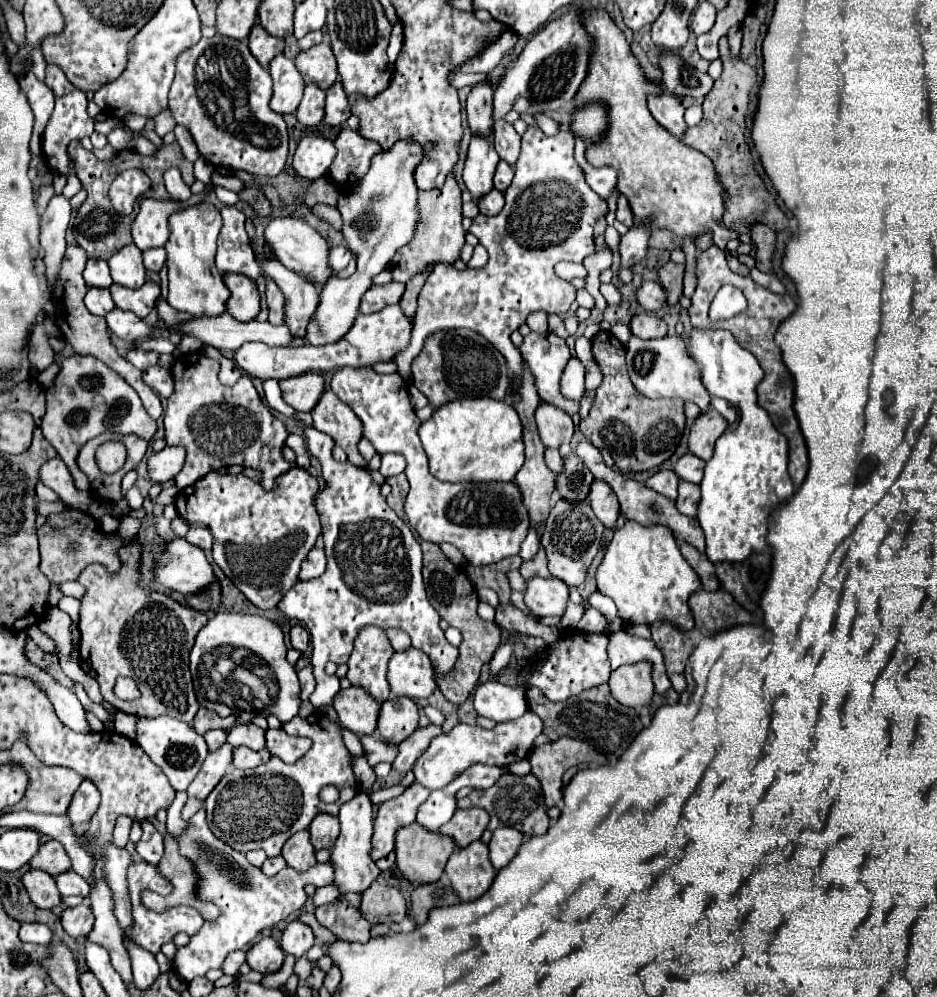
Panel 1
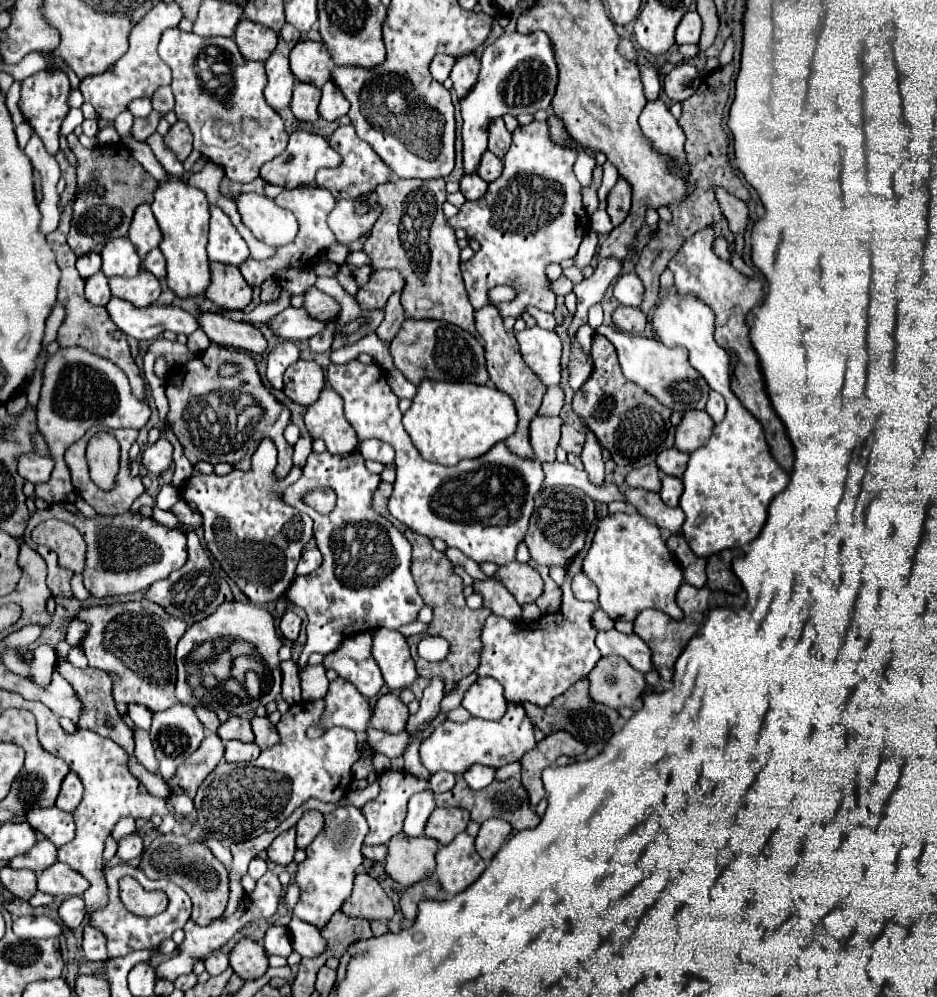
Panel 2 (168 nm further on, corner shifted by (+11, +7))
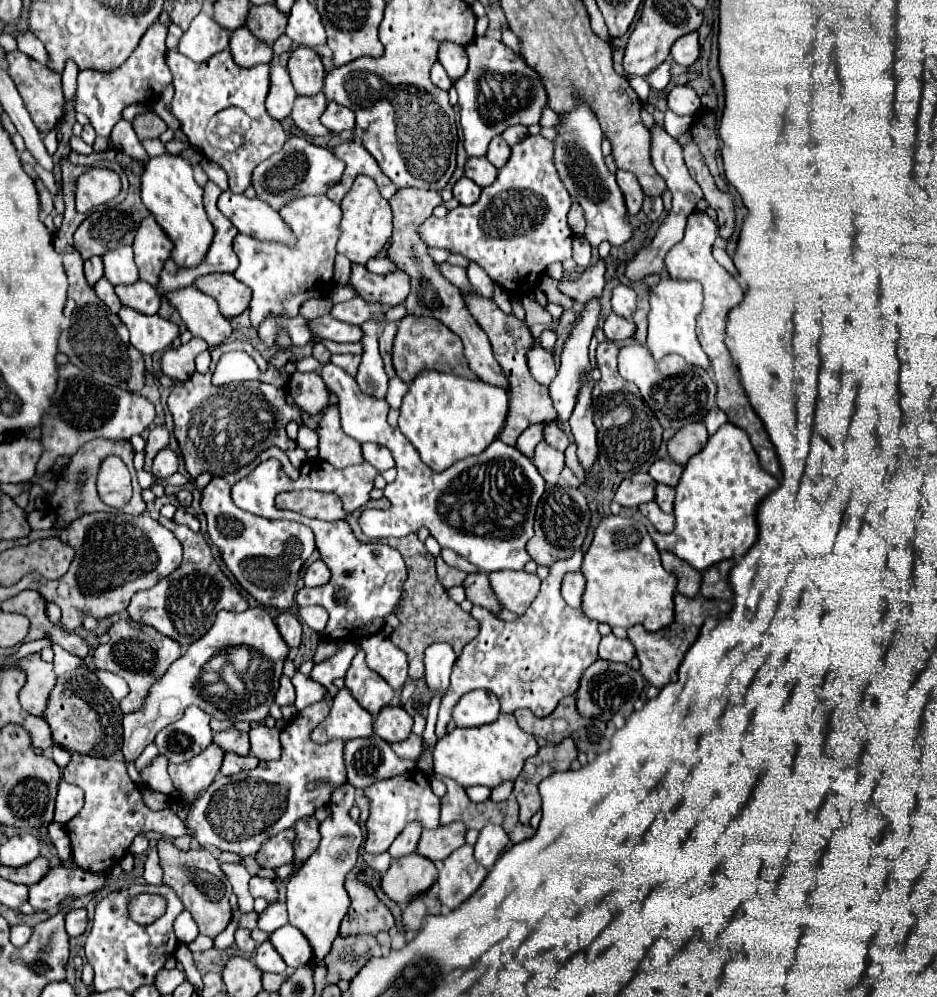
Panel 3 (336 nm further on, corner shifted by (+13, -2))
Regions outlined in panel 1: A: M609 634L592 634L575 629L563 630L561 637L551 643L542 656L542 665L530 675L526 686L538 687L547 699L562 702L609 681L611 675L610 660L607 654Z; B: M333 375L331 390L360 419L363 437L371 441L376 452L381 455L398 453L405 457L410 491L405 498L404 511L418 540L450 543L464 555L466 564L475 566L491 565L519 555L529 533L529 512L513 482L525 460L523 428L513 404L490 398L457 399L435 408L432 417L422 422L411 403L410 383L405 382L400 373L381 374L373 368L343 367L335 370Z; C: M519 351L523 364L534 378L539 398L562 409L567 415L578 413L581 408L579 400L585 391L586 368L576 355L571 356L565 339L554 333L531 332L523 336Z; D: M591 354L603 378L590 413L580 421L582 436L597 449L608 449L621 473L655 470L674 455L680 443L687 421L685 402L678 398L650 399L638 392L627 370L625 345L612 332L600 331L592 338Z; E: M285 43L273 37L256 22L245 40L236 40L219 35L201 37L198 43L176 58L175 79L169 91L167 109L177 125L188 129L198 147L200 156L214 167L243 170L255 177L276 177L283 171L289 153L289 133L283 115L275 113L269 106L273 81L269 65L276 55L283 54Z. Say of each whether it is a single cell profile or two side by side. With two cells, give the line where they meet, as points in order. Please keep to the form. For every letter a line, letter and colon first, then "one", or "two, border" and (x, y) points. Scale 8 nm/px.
A: one
B: two, border (422, 422), (417, 434), (432, 474), (449, 482), (512, 482)
C: two, border (570, 355), (560, 377), (560, 391), (567, 397), (578, 401)
D: one
E: two, border (248, 39), (247, 44), (251, 54), (265, 68), (268, 68)

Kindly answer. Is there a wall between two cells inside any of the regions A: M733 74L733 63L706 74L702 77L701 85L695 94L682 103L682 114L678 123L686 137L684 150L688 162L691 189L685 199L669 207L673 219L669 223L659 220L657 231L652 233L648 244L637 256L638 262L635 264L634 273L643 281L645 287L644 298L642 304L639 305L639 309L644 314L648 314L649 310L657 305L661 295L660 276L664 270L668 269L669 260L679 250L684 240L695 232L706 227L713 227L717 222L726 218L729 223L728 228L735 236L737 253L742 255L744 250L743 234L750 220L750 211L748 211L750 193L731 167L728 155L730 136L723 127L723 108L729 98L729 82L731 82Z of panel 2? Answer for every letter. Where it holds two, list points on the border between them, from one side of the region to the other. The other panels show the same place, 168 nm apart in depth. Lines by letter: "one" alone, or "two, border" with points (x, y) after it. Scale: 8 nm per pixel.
A: two, border (748, 202), (716, 185), (713, 188), (714, 196), (724, 217)

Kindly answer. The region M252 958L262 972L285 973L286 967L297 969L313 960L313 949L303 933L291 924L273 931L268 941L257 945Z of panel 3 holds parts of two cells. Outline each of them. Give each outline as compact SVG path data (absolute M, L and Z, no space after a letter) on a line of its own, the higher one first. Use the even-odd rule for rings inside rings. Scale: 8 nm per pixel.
M291 924L273 931L268 939L277 949L279 955L288 967L297 969L304 967L313 960L313 949L303 933Z
M264 941L257 946L258 948L255 949L252 958L255 965L257 965L262 972L285 973L285 969L288 965L282 960L281 955L279 955L277 949L273 947L271 942Z

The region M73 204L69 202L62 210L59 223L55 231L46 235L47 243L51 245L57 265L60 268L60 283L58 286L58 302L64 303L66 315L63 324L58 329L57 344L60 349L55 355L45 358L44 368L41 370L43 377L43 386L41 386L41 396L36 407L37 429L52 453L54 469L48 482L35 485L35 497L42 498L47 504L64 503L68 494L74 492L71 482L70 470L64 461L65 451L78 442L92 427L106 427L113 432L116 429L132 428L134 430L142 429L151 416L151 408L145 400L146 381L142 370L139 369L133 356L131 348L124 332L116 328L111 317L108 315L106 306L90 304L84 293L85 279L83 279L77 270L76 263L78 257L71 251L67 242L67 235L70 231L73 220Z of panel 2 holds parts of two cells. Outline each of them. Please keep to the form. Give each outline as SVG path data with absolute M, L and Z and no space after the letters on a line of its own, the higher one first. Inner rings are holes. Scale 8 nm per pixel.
M74 201L69 202L69 204L65 206L56 230L46 235L47 243L51 245L51 249L57 260L57 265L59 265L60 268L58 302L64 303L66 307L64 322L62 322L63 324L61 324L58 329L59 332L55 344L60 348L81 347L84 348L85 351L91 352L94 356L110 360L110 362L113 362L115 366L125 372L135 396L138 396L139 399L145 399L146 381L143 377L142 370L139 369L131 355L131 348L129 347L129 342L127 342L128 336L126 336L124 332L120 332L119 328L116 328L116 324L114 324L108 315L106 306L90 304L90 301L87 301L85 297L85 279L79 275L76 267L78 257L71 251L69 243L67 242L67 235L73 220L73 204Z
M81 347L60 348L55 355L45 358L44 368L41 370L43 386L41 396L36 407L37 429L52 453L54 469L48 482L35 485L35 497L42 498L47 504L64 503L68 494L74 492L71 482L70 470L64 461L65 451L78 442L92 427L106 427L113 432L116 429L132 428L142 429L151 416L151 408L145 399L139 399L132 392L129 379L123 370L120 370L113 362L94 356L91 352Z

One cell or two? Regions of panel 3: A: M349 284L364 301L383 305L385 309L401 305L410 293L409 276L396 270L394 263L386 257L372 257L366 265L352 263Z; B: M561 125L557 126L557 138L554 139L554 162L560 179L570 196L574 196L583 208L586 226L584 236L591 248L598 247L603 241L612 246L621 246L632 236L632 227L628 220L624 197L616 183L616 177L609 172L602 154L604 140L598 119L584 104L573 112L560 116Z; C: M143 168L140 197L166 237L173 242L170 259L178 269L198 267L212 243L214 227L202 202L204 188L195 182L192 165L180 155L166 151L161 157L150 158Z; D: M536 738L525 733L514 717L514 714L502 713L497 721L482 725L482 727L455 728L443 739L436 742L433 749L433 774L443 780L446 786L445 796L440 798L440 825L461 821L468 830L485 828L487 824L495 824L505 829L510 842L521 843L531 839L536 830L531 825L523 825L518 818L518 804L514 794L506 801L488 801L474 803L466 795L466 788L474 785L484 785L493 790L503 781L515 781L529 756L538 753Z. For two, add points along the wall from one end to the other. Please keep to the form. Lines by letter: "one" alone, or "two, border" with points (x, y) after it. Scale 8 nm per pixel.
A: two, border (366, 265), (373, 273), (395, 270)
B: one
C: one
D: two, border (439, 777), (442, 775), (453, 778), (465, 788)

